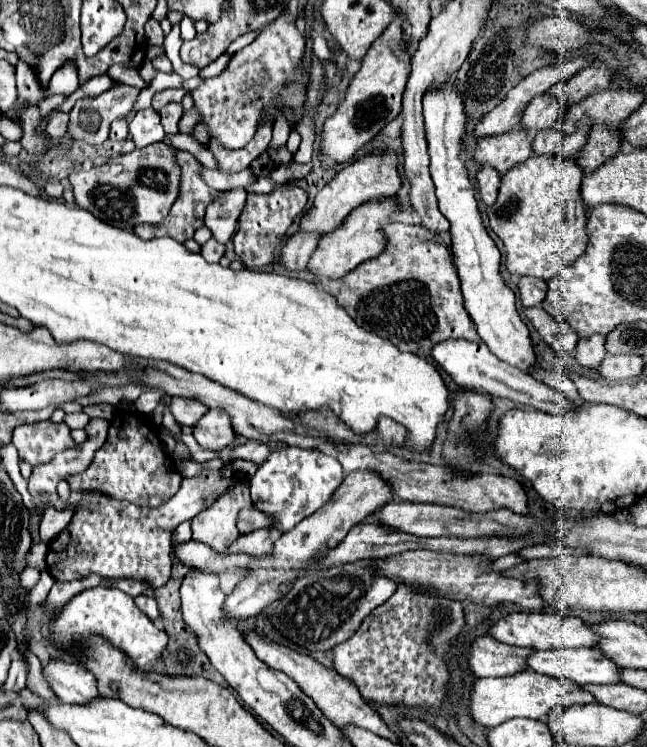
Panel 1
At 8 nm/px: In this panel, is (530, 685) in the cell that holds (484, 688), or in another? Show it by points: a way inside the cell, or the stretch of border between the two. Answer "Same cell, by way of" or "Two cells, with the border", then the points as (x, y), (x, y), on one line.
Same cell, by way of (507, 691)

